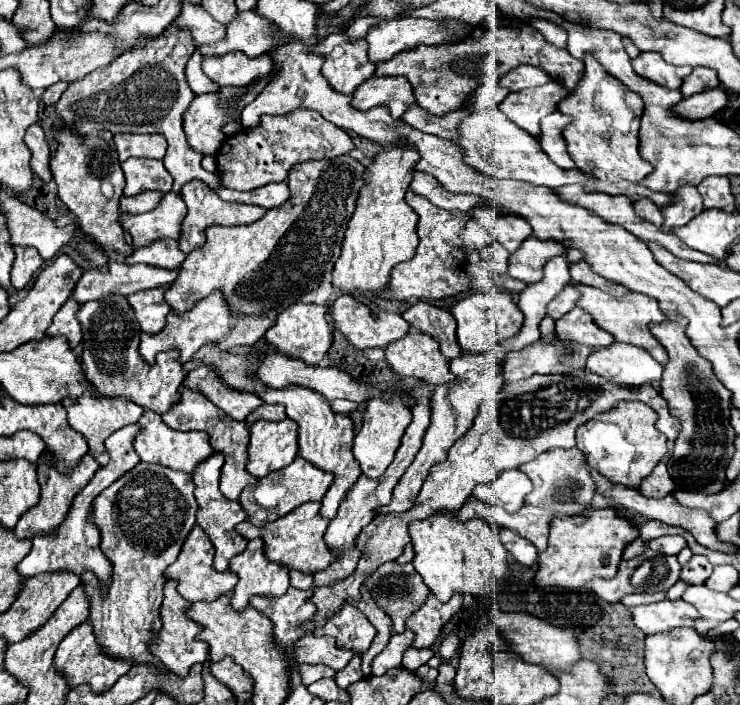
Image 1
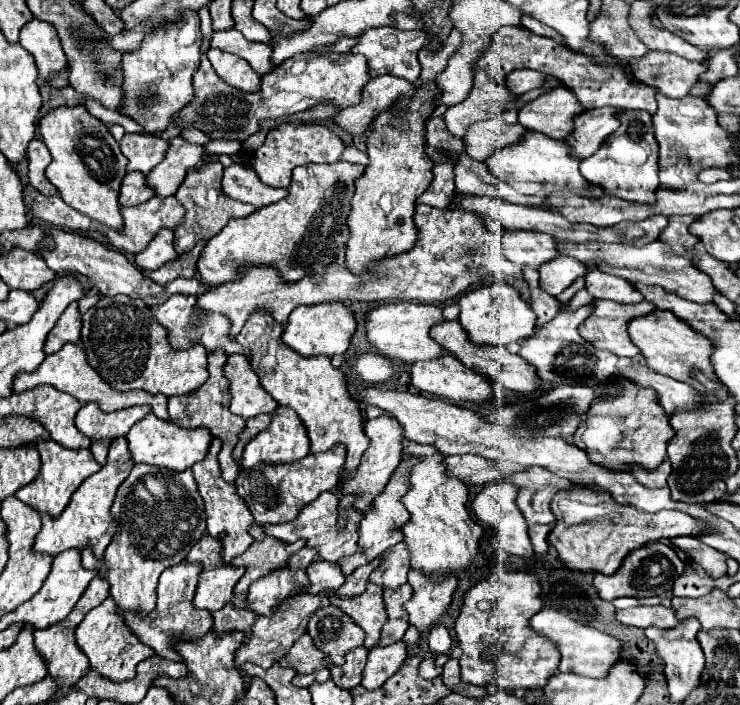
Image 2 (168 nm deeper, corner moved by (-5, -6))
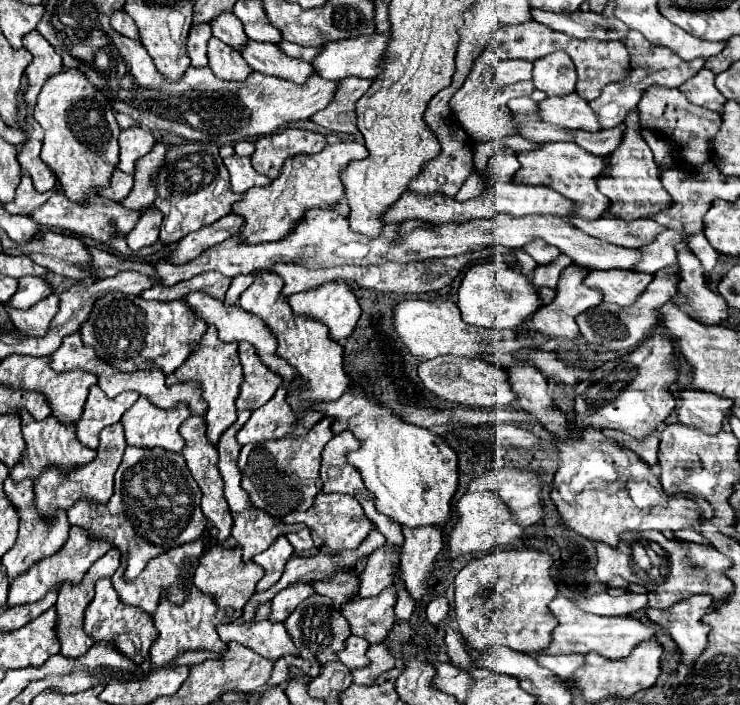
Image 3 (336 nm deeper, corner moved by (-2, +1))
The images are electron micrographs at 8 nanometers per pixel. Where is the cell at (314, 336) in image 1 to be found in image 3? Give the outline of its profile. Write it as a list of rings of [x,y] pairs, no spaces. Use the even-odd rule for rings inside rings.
[[[329,282],[317,290],[293,294],[289,296],[289,304],[295,314],[321,320],[329,328],[333,340],[347,338],[361,316],[355,294],[347,284],[339,282]]]

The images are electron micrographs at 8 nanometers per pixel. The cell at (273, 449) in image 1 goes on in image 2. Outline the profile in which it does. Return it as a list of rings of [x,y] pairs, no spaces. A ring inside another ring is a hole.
[[[278,407],[270,427],[246,445],[240,465],[244,469],[252,469],[262,463],[294,463],[294,459],[306,457],[308,449],[310,439],[308,431],[304,431],[300,417],[292,409]]]

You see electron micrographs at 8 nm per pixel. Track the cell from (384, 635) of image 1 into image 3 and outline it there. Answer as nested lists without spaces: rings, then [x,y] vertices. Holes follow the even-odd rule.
[[[337,572],[329,580],[313,582],[311,586],[317,594],[329,596],[333,600],[335,608],[349,602],[359,592],[359,580],[357,580],[357,576],[353,576],[349,572]]]

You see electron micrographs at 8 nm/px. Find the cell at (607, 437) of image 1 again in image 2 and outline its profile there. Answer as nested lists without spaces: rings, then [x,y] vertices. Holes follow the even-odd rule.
[[[630,381],[602,383],[596,385],[594,391],[596,399],[588,409],[582,427],[578,427],[578,431],[572,437],[574,445],[580,447],[592,463],[608,467],[612,471],[628,471],[634,465],[646,471],[654,471],[666,459],[666,447],[674,435],[668,423],[668,415],[656,403],[656,393],[652,389],[632,385]],[[630,423],[642,425],[630,429]]]

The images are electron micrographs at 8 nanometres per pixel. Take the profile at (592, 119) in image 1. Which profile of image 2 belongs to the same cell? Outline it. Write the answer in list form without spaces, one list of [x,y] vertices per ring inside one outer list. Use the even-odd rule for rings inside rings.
[[[622,111],[618,115],[620,127],[612,133],[588,159],[580,161],[580,173],[588,183],[600,185],[604,193],[638,201],[638,203],[654,203],[654,191],[660,185],[658,179],[658,143],[654,139],[652,117],[648,111]]]

